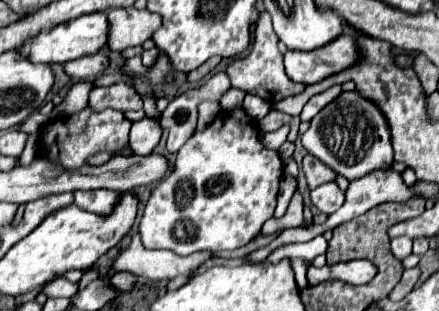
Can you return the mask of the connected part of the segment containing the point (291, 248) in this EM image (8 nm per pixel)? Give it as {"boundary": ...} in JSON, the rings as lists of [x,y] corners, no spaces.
{"boundary":[[[318,235],[318,237],[314,237],[308,243],[292,243],[280,247],[273,251],[266,261],[276,264],[284,258],[290,259],[290,265],[293,267],[296,283],[298,283],[300,289],[304,289],[309,286],[305,274],[308,265],[312,263],[312,259],[316,255],[322,255],[326,251],[326,247],[328,247],[326,239],[322,235]]]}

